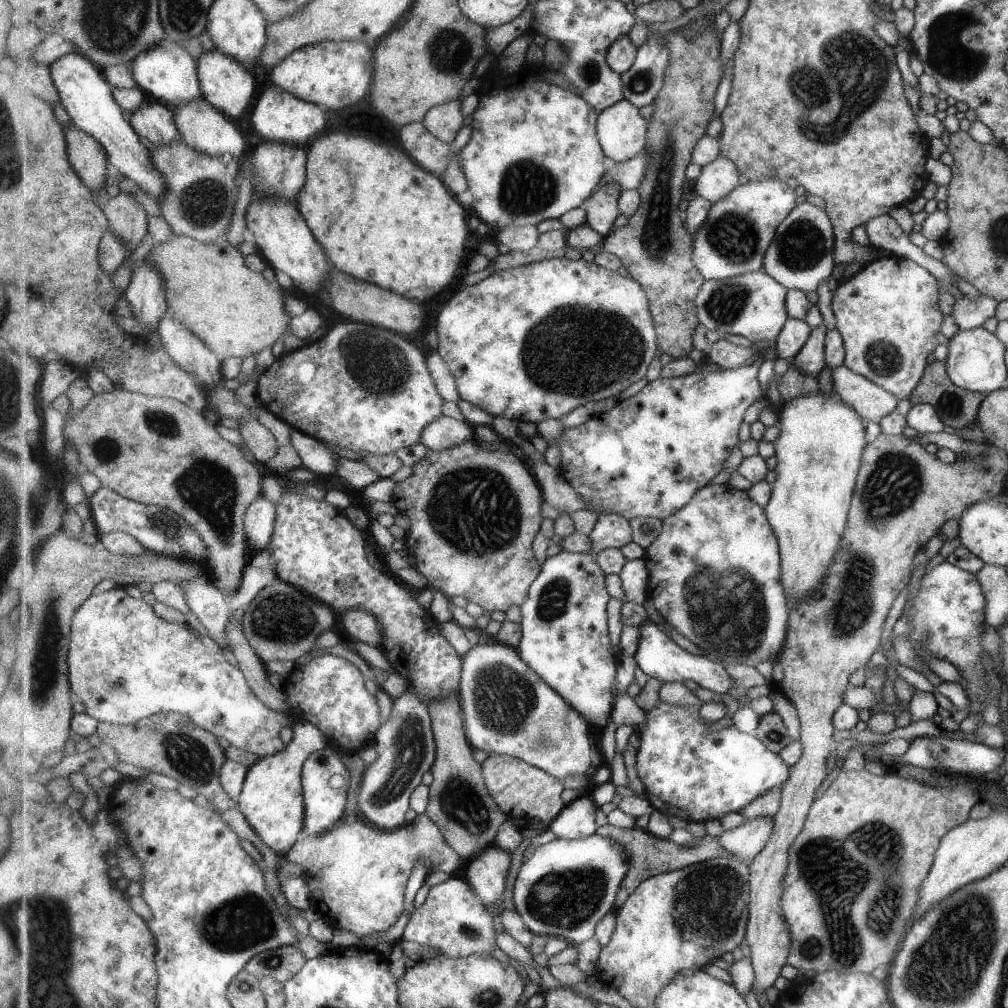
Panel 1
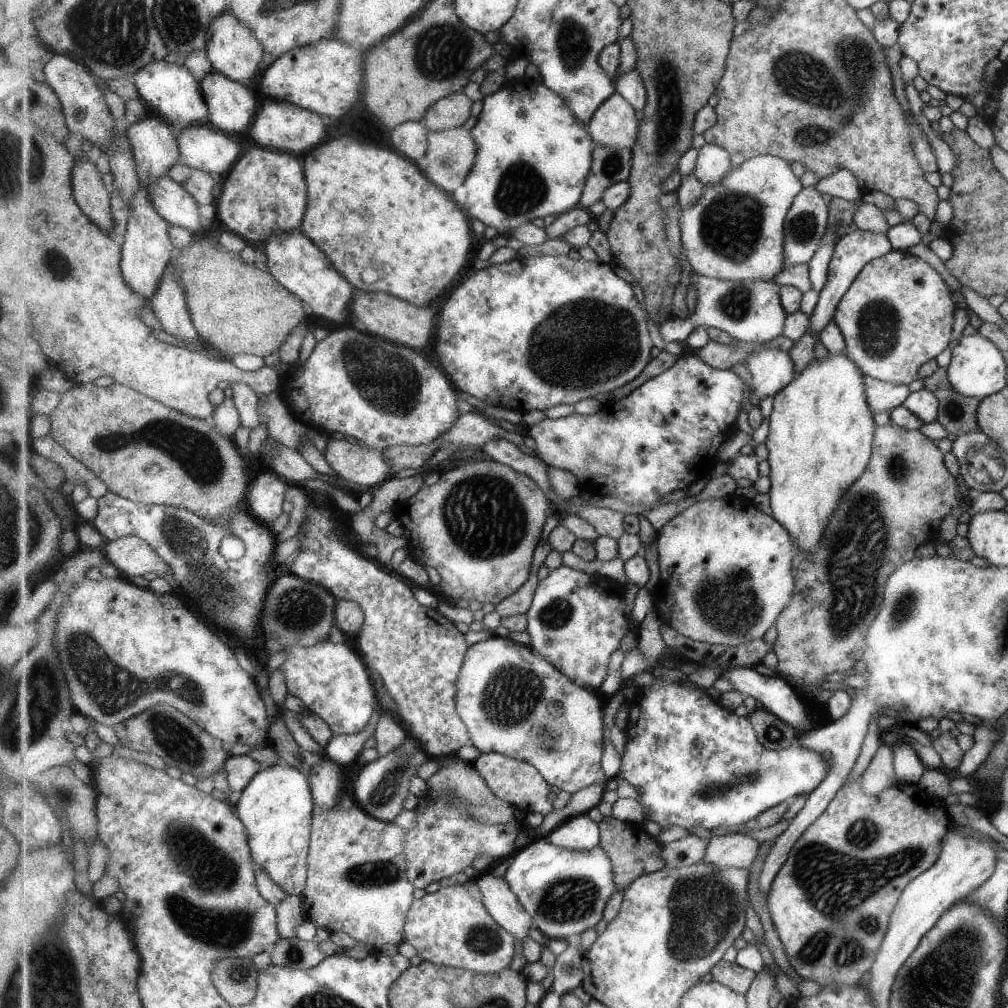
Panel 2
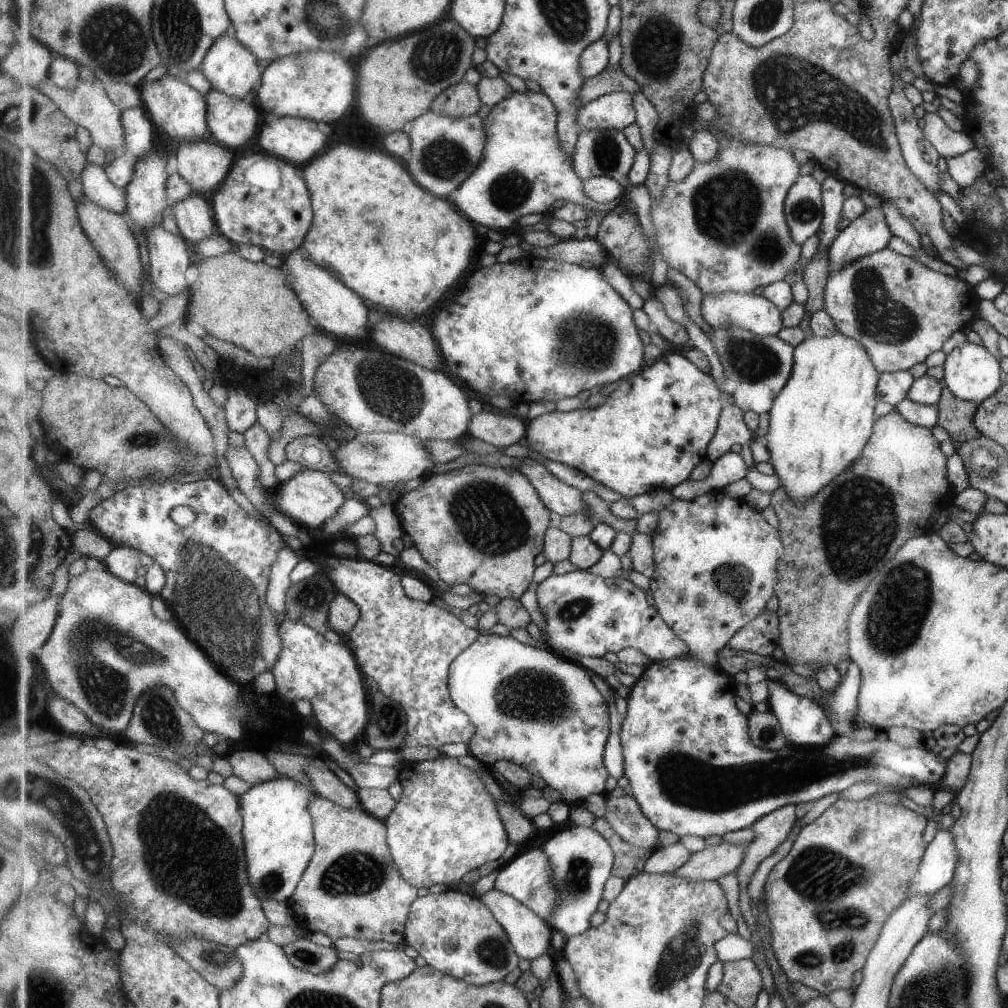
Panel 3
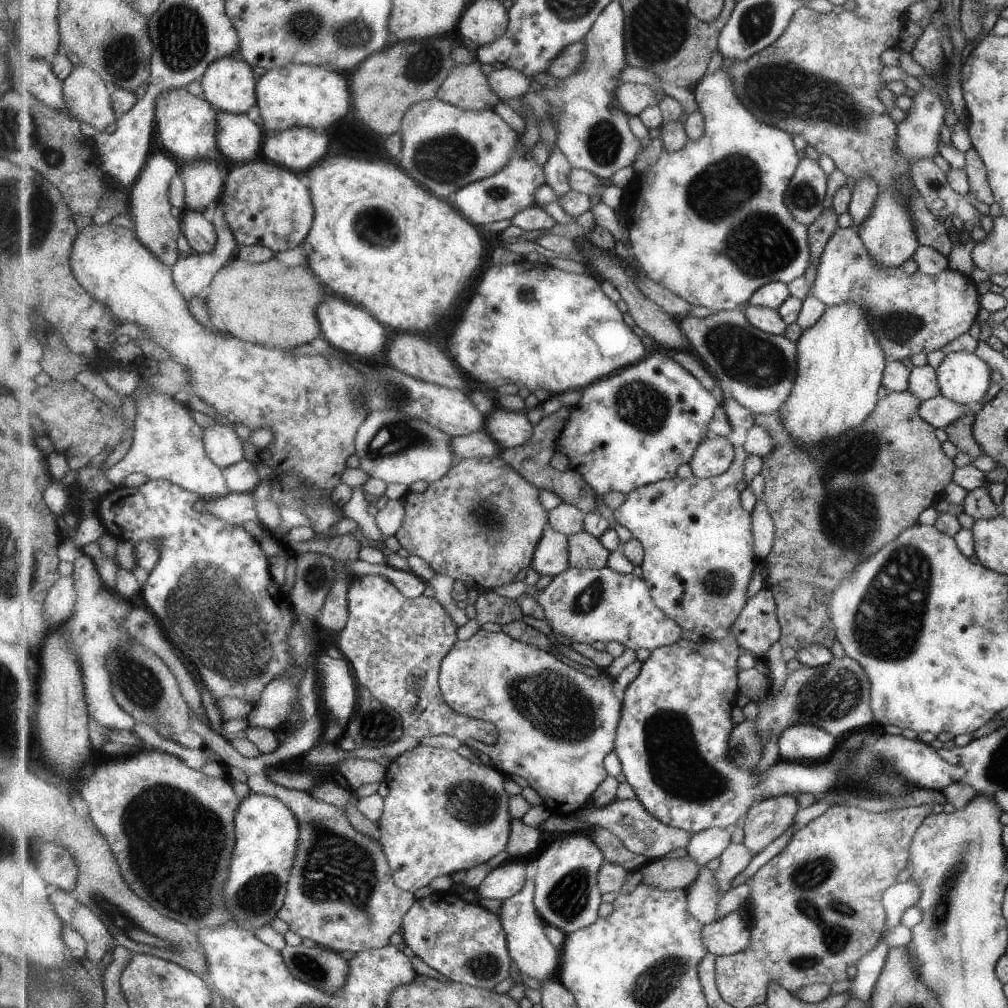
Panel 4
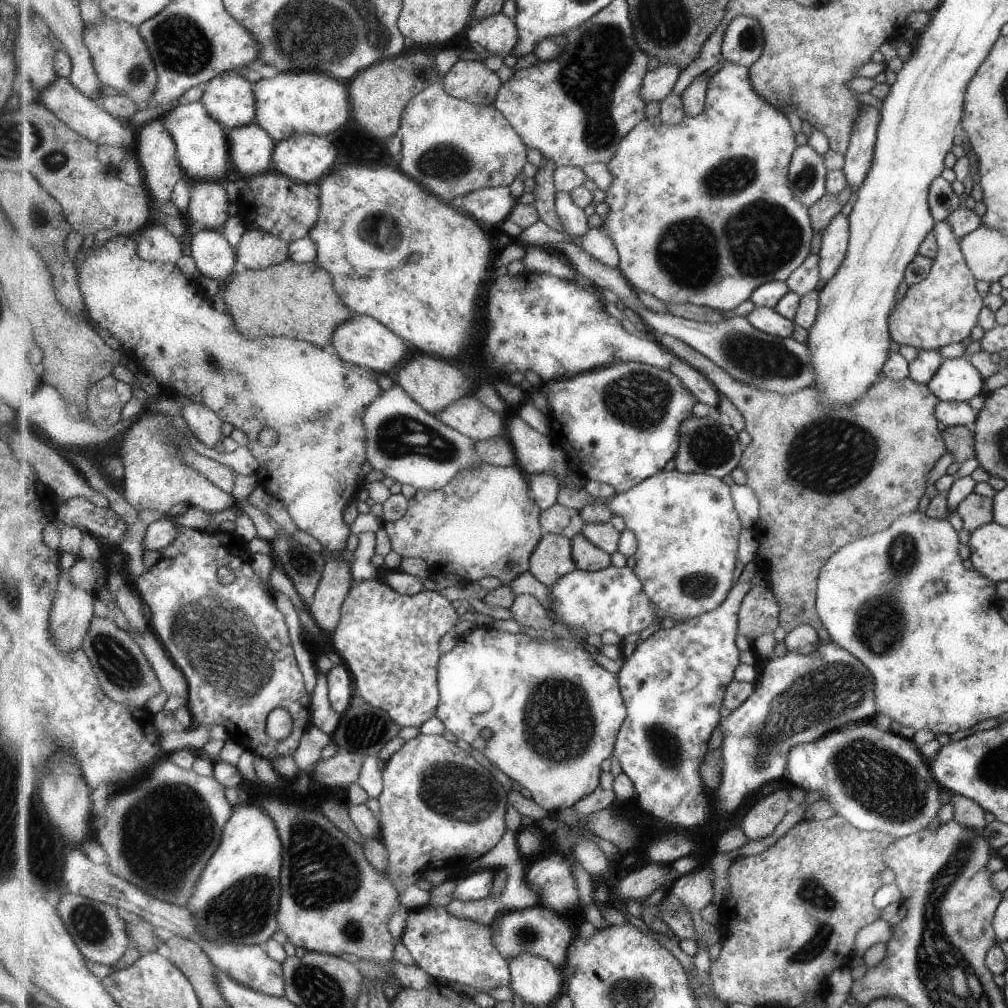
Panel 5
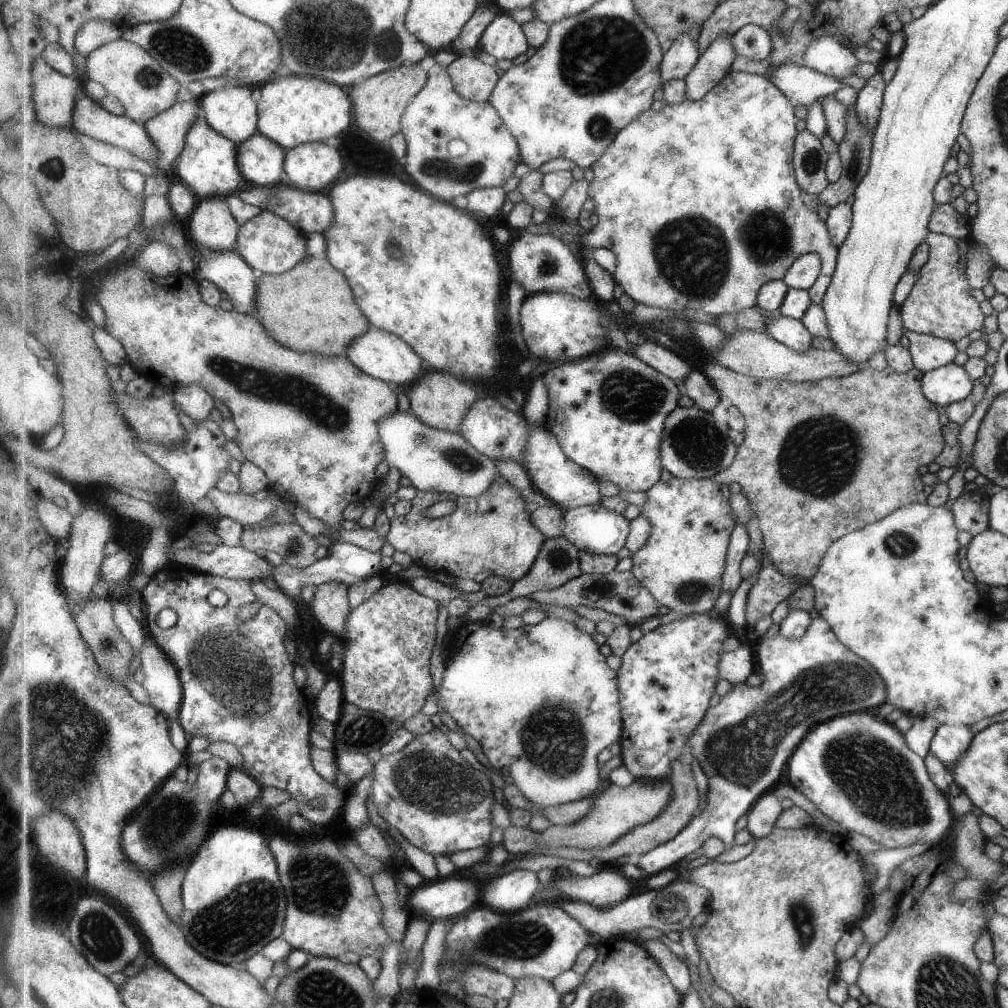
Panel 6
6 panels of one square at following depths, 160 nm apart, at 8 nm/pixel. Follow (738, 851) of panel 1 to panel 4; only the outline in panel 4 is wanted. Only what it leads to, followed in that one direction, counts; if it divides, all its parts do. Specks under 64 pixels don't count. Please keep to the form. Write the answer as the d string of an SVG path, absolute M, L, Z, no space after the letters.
M688 854L679 859L664 857L651 861L642 869L643 884L659 890L689 890L704 867Z

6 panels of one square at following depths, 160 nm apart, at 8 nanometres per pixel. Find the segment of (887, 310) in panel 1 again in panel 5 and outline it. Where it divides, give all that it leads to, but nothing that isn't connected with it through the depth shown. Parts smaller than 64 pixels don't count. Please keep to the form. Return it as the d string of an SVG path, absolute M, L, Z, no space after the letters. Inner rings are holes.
M837 213L823 229L822 242L819 255L820 283L818 290L821 292L827 281L837 273L843 257L846 256L846 246L849 244L849 218ZM943 219L934 224L932 231L937 238L938 253L930 271L923 280L909 286L900 300L895 300L888 318L890 340L921 351L938 351L941 346L951 342L961 343L963 338L970 336L970 330L975 326L975 316L981 310L981 298L975 290L976 278L963 262L961 246L951 226Z

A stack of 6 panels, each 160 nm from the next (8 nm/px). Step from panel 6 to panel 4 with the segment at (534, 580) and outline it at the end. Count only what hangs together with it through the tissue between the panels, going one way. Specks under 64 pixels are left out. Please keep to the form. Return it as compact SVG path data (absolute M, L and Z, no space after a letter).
M548 524L542 542L534 555L532 567L540 574L552 579L569 570L570 538Z

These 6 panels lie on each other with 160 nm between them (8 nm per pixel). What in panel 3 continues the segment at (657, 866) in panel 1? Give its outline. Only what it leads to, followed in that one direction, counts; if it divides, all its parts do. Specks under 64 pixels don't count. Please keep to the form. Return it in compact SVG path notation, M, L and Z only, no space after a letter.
M605 817L596 819L592 827L598 830L613 847L616 856L613 876L629 880L644 871L646 862L655 850L647 850L627 842Z

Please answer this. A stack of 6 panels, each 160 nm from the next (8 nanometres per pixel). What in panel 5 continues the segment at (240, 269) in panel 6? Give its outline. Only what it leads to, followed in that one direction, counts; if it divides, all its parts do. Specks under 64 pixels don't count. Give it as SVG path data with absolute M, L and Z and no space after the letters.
M201 229L190 239L188 252L195 259L201 274L218 280L233 276L236 253L219 229Z

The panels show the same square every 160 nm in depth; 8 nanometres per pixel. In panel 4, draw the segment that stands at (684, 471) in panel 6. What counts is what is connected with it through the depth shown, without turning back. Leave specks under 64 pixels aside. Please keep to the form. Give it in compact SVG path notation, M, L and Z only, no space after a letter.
M711 434L699 442L693 460L689 462L692 474L698 478L712 478L727 473L737 456L737 448L731 440Z

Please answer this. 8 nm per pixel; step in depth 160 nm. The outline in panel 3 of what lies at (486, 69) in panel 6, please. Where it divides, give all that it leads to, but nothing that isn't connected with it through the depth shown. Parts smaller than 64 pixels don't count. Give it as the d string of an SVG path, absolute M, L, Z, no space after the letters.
M463 80L446 88L434 100L431 110L447 117L470 117L479 112L483 103L478 85Z

